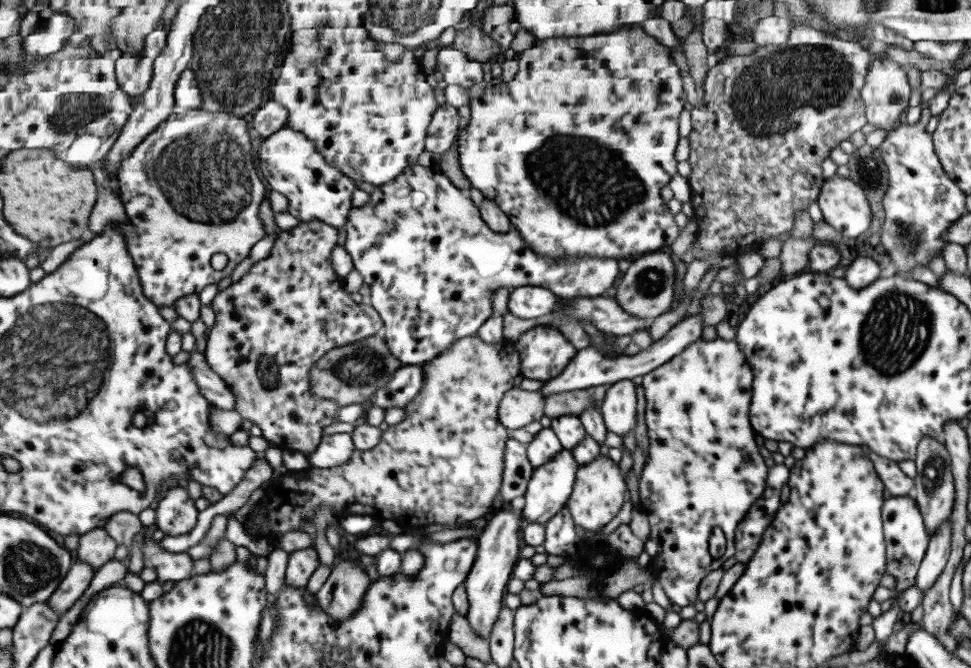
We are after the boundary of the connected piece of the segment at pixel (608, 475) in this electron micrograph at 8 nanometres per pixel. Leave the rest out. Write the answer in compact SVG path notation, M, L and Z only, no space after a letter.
M598 456L591 464L579 466L575 472L574 482L566 507L569 508L574 526L581 531L591 531L592 534L610 522L623 505L626 484L619 473L618 464L608 457Z

